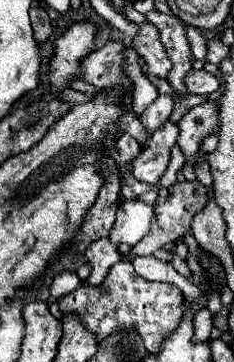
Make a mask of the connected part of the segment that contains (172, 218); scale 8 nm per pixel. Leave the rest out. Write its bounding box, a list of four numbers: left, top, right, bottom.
[131,181,207,257]

